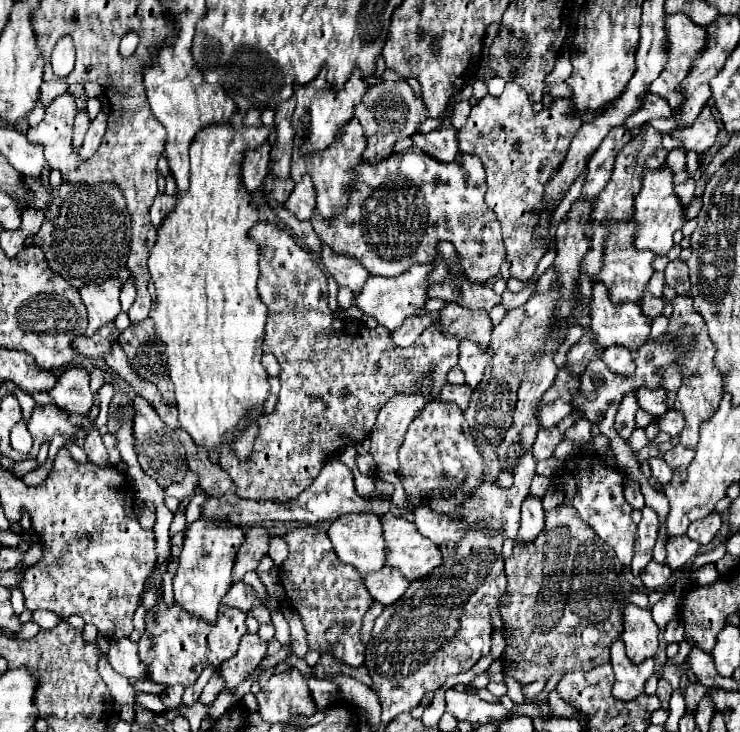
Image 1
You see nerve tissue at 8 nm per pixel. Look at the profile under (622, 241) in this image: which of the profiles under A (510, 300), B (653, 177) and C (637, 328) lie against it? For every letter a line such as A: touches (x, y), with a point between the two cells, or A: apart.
A: apart
B: touches (634, 238)
C: touches (619, 303)

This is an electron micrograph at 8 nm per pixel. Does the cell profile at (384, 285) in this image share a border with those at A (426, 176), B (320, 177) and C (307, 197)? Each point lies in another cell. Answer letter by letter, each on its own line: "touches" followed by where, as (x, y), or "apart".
A: touches (406, 270)
B: apart
C: apart

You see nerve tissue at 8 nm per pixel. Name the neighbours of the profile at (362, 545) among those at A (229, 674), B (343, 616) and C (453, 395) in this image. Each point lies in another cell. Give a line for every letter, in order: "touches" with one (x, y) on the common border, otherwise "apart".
A: apart
B: touches (338, 556)
C: apart

